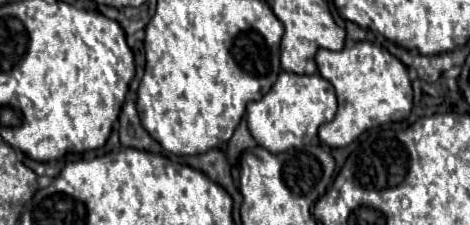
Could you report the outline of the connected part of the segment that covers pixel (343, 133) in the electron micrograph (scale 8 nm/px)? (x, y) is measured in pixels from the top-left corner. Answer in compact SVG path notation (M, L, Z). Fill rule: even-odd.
M359 41L353 47L345 47L341 51L319 49L315 61L319 75L335 87L339 101L335 119L319 127L319 139L329 147L345 147L367 129L409 117L413 107L413 89L407 67L387 49L375 47L369 41Z

